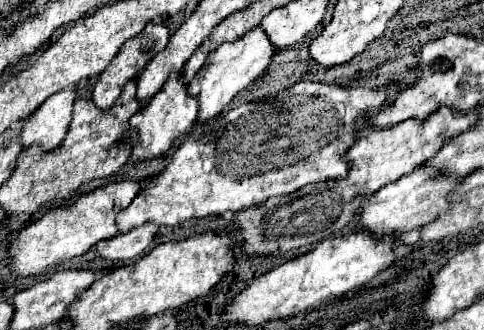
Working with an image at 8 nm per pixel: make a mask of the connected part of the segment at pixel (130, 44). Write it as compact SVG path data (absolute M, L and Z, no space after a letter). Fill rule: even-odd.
M150 22L150 24L146 24L146 28L138 36L126 40L124 46L118 50L118 54L114 56L114 60L108 64L106 72L102 72L102 76L98 78L98 82L94 86L92 102L96 104L96 108L110 110L110 106L118 100L124 84L130 82L138 72L142 72L146 60L150 60L152 56L156 56L158 52L162 52L162 48L168 44L168 36L170 36L170 32L168 32L166 24L162 24L162 22Z

